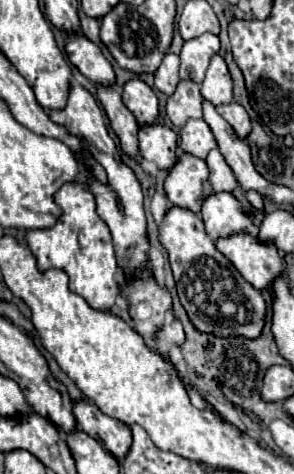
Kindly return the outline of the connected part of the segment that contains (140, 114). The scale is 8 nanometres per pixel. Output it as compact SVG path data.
M129 80L123 86L123 104L131 110L139 124L153 124L159 116L155 92L143 80Z

